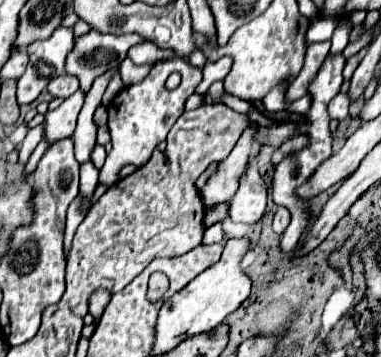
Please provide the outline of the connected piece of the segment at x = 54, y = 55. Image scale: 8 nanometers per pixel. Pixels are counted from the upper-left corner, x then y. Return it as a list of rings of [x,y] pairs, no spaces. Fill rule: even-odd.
[[[59,26],[59,30],[55,30],[49,38],[25,46],[29,64],[25,74],[17,80],[17,102],[21,106],[31,104],[41,90],[45,90],[51,78],[63,74],[63,62],[67,58],[67,50],[73,46],[73,40],[73,32]]]

